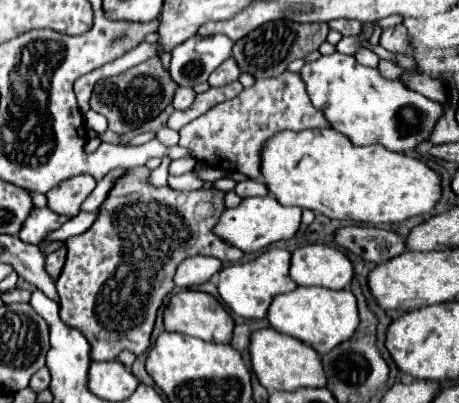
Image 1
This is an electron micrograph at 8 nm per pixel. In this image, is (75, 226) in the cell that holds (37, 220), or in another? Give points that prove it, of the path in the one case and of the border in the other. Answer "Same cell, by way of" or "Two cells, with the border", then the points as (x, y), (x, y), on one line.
Two cells, with the border (43, 241), (48, 233), (59, 229), (70, 217)

